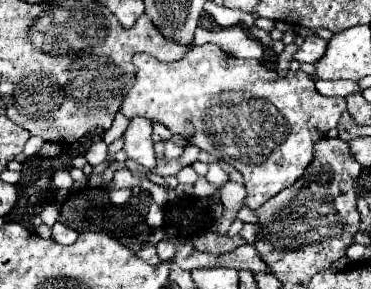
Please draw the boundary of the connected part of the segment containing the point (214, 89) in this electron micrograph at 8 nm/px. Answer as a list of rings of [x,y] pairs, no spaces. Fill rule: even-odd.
[[[194,45],[184,59],[174,63],[162,63],[152,55],[138,53],[134,55],[134,65],[138,69],[136,83],[126,95],[120,111],[128,119],[140,115],[150,121],[158,121],[172,133],[188,137],[190,143],[206,153],[226,153],[222,161],[230,163],[244,175],[248,191],[246,205],[250,209],[258,209],[302,177],[314,159],[314,143],[324,139],[328,131],[336,129],[340,115],[346,111],[346,101],[342,97],[320,95],[314,87],[314,79],[304,71],[278,77],[274,69],[264,67],[260,61],[232,57],[216,45]],[[186,121],[192,123],[192,129],[186,129]]]

